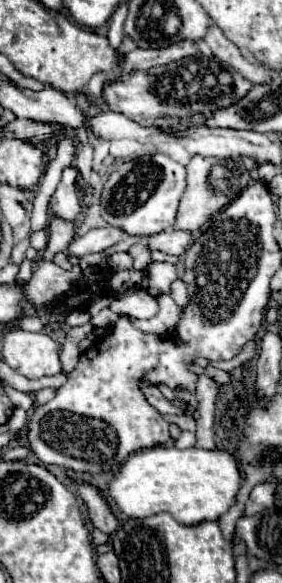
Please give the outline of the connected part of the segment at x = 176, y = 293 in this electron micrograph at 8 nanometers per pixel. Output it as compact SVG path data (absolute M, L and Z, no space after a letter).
M177 279L177 281L173 283L173 291L171 291L171 297L173 297L173 301L177 303L177 307L179 307L181 311L187 307L187 303L189 303L189 295L187 295L185 283L183 283L181 279Z

